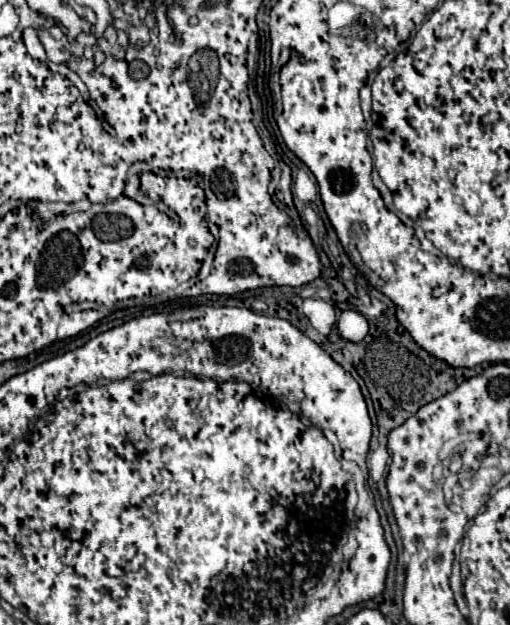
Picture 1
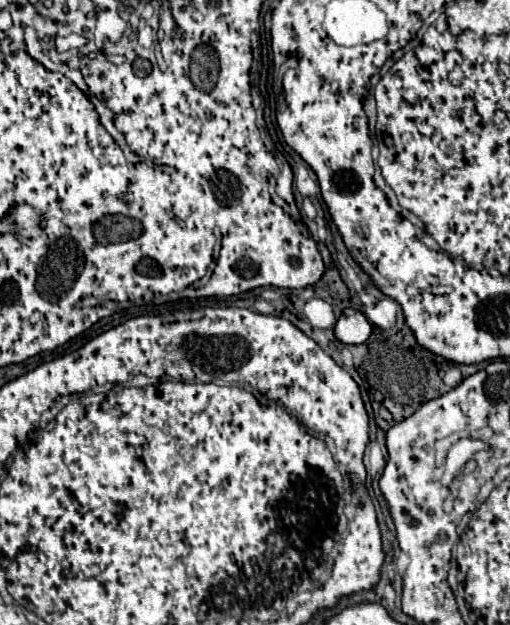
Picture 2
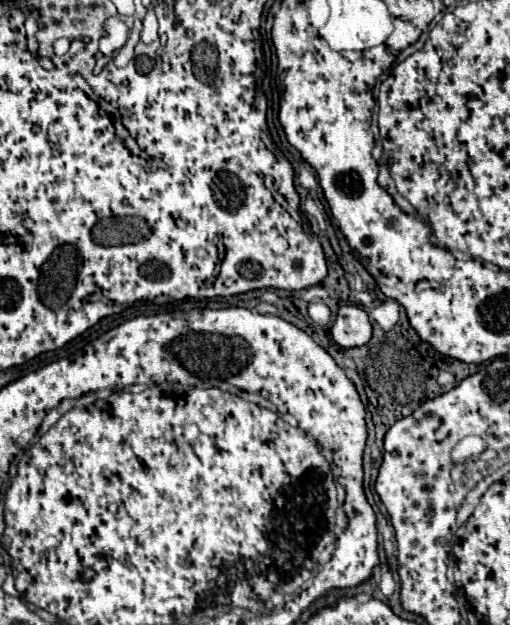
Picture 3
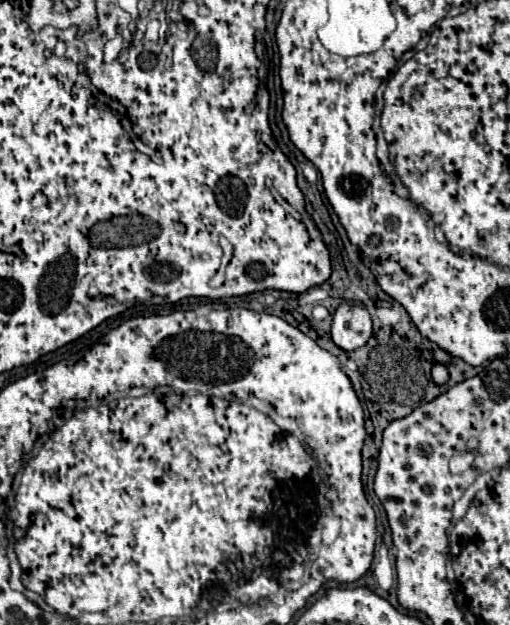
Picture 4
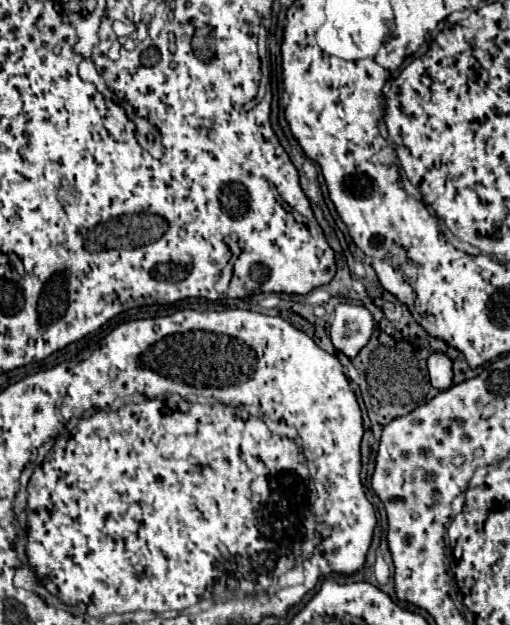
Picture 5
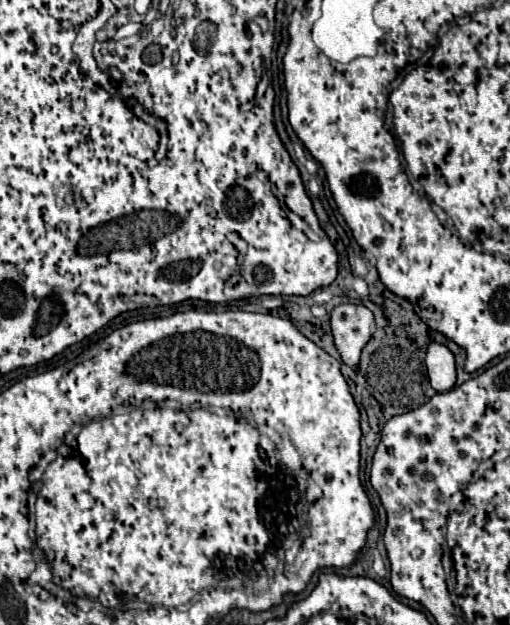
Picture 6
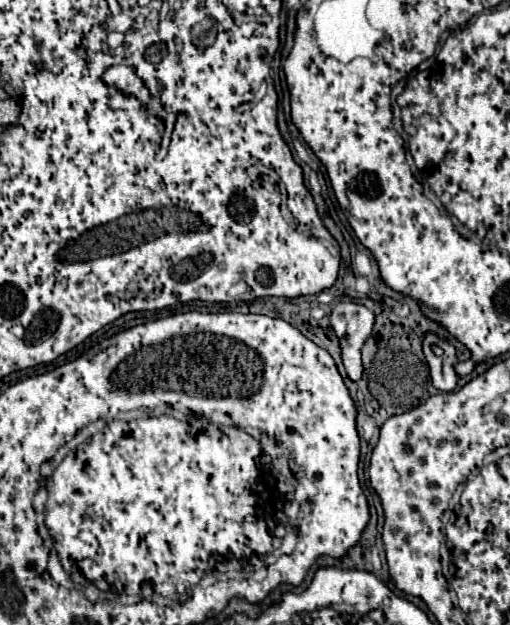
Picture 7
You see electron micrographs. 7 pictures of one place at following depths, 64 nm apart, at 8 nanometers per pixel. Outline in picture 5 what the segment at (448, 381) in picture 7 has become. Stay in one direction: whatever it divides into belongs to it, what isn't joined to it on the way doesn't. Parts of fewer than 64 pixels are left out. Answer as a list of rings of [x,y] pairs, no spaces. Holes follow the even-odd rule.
[[[434,354],[428,360],[430,382],[438,390],[446,390],[452,386],[452,362],[444,354]]]

